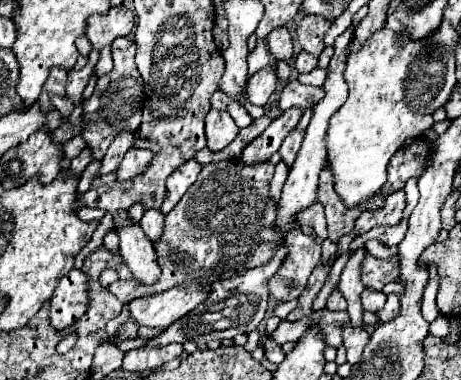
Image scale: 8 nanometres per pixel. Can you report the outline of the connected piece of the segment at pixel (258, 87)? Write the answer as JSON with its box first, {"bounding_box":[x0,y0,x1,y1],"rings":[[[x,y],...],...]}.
{"bounding_box":[248,64,278,106],"rings":[[[276,64],[266,66],[252,74],[248,80],[248,102],[256,106],[264,106],[270,98],[270,94],[276,90],[278,78],[276,78]]]}

